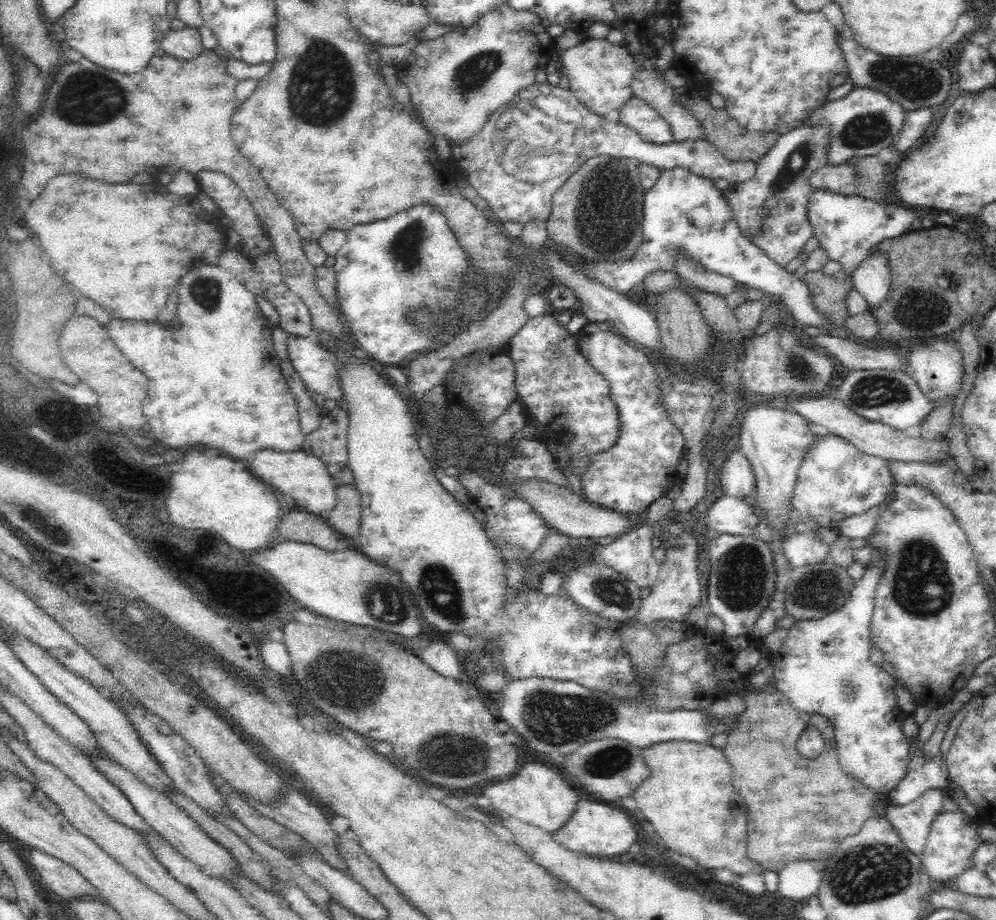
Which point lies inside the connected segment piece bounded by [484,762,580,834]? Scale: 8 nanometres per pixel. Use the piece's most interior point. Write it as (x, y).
(536, 795)

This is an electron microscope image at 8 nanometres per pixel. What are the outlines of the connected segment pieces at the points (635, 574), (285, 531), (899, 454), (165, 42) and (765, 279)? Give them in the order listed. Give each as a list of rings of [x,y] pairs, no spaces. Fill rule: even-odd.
[[[664,496],[664,498],[656,500],[656,502],[646,510],[648,518],[644,520],[644,526],[642,526],[642,528],[632,530],[630,534],[624,534],[620,540],[614,540],[612,544],[606,544],[606,546],[592,546],[592,550],[588,552],[588,554],[592,554],[592,556],[588,556],[588,560],[598,562],[598,564],[608,564],[610,568],[614,568],[616,572],[620,572],[620,574],[626,576],[628,580],[636,582],[640,588],[650,588],[650,586],[656,582],[658,572],[660,572],[660,566],[658,566],[658,562],[656,562],[654,556],[652,556],[652,552],[654,552],[654,548],[652,548],[654,526],[656,526],[656,522],[658,522],[662,516],[668,518],[668,514],[670,514],[672,510],[674,510],[674,500],[672,500],[672,498]]]
[[[292,510],[290,514],[280,516],[278,524],[278,534],[286,540],[294,542],[304,542],[304,544],[314,544],[322,550],[334,552],[338,544],[338,532],[324,522],[320,516],[302,512],[302,510]]]
[[[812,398],[812,400],[794,400],[790,406],[792,412],[808,420],[810,424],[824,426],[830,436],[842,436],[848,442],[852,442],[858,450],[870,456],[878,456],[886,462],[902,462],[902,464],[912,464],[912,462],[922,462],[922,464],[932,464],[934,460],[946,460],[950,458],[950,442],[946,438],[942,440],[922,440],[922,438],[906,438],[902,430],[878,424],[872,420],[864,420],[862,416],[856,416],[848,406],[842,404],[842,400],[836,398]]]
[[[188,26],[184,30],[170,30],[162,38],[160,48],[166,52],[166,56],[174,56],[178,60],[192,60],[204,52],[200,30]]]
[[[684,168],[664,170],[658,178],[658,184],[644,194],[642,230],[644,242],[640,244],[640,250],[634,258],[620,262],[584,262],[584,274],[588,274],[588,278],[600,280],[600,284],[612,288],[614,292],[628,296],[632,288],[640,286],[646,276],[654,274],[656,270],[672,272],[676,266],[676,248],[682,248],[692,262],[698,262],[704,270],[732,278],[736,284],[746,284],[752,290],[760,290],[768,296],[768,300],[782,298],[786,310],[798,324],[804,324],[804,328],[822,328],[824,336],[830,334],[834,324],[812,306],[808,286],[800,278],[794,278],[794,274],[790,274],[786,268],[780,268],[776,260],[766,256],[762,248],[748,240],[736,222],[736,214],[732,214],[732,206],[728,206],[728,198],[724,198],[724,192],[714,186],[712,178],[696,176]]]

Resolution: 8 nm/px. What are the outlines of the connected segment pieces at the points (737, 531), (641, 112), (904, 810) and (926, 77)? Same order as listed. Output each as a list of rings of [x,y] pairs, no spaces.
[[[724,494],[708,508],[702,524],[720,536],[752,536],[756,526],[760,526],[760,518],[742,498]]]
[[[630,98],[620,110],[620,124],[640,134],[642,142],[650,144],[672,144],[674,134],[670,124],[642,98]]]
[[[930,788],[924,792],[918,800],[904,804],[904,806],[888,806],[888,820],[890,826],[898,832],[906,848],[914,854],[922,854],[928,842],[930,826],[934,822],[934,816],[944,810],[944,804],[950,798],[944,798],[940,792],[942,788]]]
[[[840,34],[840,48],[844,50],[844,60],[848,64],[848,78],[854,88],[872,88],[890,96],[890,100],[898,102],[906,112],[920,110],[932,104],[946,102],[948,90],[954,82],[948,66],[942,62],[930,62],[922,56],[882,56],[872,50],[864,50],[856,40],[842,38]]]

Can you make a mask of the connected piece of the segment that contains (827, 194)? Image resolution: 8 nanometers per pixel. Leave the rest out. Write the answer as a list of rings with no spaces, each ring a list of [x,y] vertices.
[[[824,188],[814,190],[808,204],[808,220],[814,228],[814,236],[820,240],[820,248],[828,252],[830,260],[840,262],[842,272],[848,276],[854,276],[856,268],[874,250],[874,246],[884,240],[904,236],[916,218],[924,216],[920,216],[916,210],[880,204],[860,196],[838,196]]]

